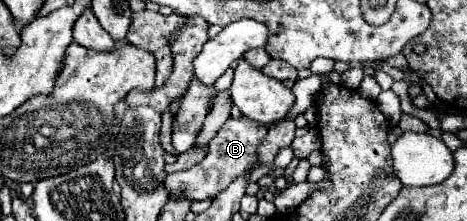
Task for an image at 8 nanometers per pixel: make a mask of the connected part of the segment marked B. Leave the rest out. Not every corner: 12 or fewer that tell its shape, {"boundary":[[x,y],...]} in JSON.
{"boundary":[[227,119],[207,157],[167,175],[173,197],[213,199],[257,163],[267,127]]}

